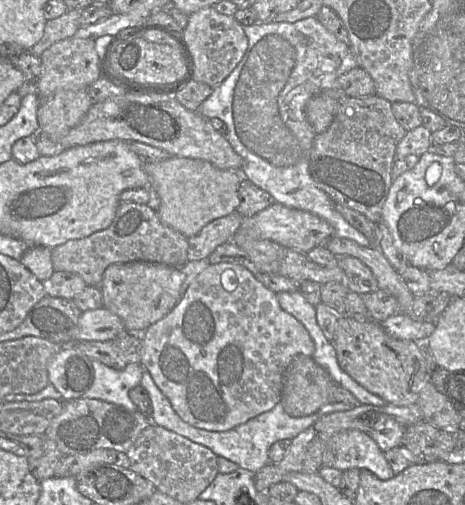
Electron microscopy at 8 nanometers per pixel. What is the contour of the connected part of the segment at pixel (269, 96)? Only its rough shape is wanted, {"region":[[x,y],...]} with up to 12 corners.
{"region":[[317,17],[243,26],[196,112],[241,176],[370,247],[309,173],[315,94],[358,67]]}

